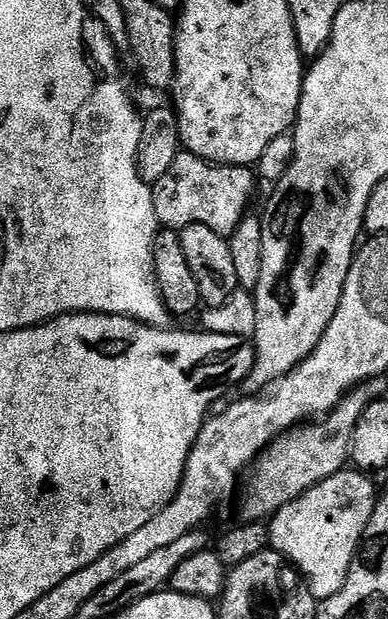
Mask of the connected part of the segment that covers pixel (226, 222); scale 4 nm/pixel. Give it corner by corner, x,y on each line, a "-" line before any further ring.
187,150
177,152
175,161
167,168
167,173
159,177
157,183
152,184
155,217
162,228
180,233
187,225
207,225
207,229
215,229
215,233
230,236
233,230
243,221
243,217
250,210
249,202
253,199
259,179
249,167
228,167
226,163
208,163
195,153

